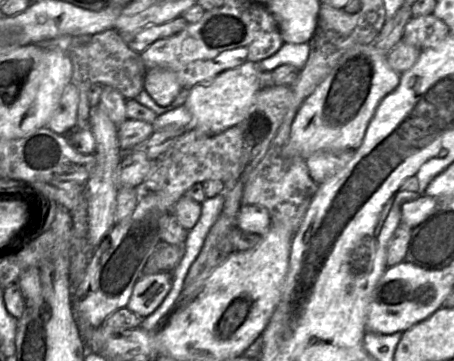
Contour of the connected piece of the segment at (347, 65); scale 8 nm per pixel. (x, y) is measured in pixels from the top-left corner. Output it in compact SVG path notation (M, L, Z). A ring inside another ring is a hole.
M371 43L357 45L339 59L332 71L316 86L297 111L289 139L291 148L297 154L306 159L319 150L351 152L361 144L378 106L400 82L401 75L390 67L387 57Z

